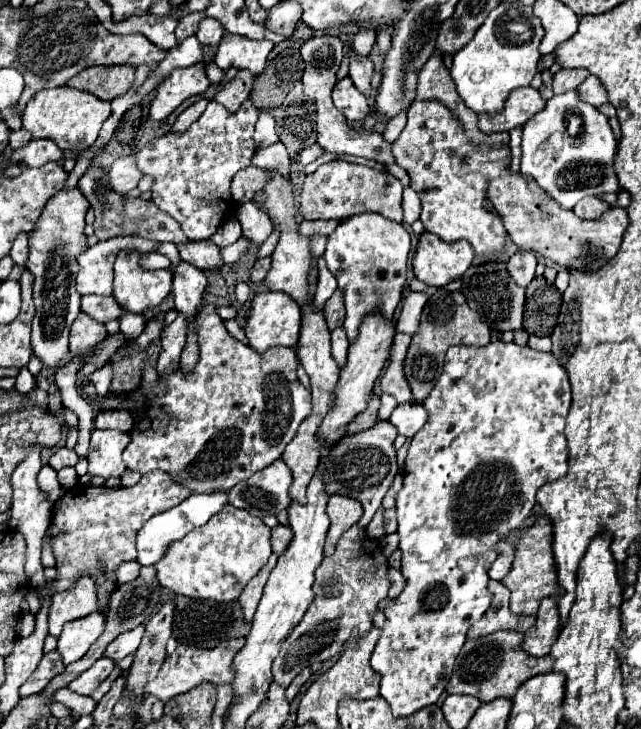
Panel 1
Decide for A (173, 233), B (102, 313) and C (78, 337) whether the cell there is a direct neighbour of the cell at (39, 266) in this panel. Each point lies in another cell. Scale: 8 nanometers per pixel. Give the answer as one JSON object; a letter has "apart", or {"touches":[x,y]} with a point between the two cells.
{"A":{"touches":[85,196]},"B":{"touches":[80,303]},"C":{"touches":[69,330]}}

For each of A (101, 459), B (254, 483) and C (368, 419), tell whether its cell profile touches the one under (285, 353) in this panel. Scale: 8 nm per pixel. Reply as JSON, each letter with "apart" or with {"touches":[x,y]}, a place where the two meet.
{"A":{"touches":[124,450]},"B":{"touches":[254,472]},"C":"apart"}

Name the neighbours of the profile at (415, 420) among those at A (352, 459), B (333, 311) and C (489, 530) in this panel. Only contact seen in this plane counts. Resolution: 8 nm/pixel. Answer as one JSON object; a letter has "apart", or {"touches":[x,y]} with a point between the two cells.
{"A":{"touches":[393,426]},"B":"apart","C":{"touches":[425,421]}}

